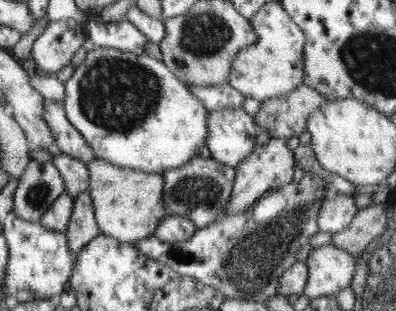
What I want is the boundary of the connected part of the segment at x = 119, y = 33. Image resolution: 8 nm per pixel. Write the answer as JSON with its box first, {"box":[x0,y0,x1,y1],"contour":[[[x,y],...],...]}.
{"box":[84,19,149,54],"contour":[[[94,19],[84,20],[87,39],[97,47],[118,48],[122,51],[143,54],[145,44],[149,42],[131,22],[102,23]]]}

